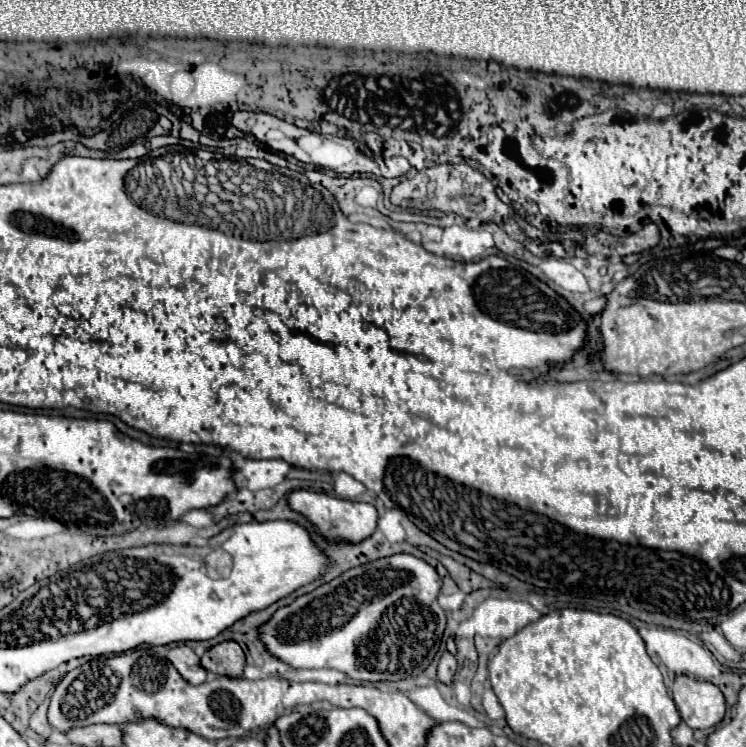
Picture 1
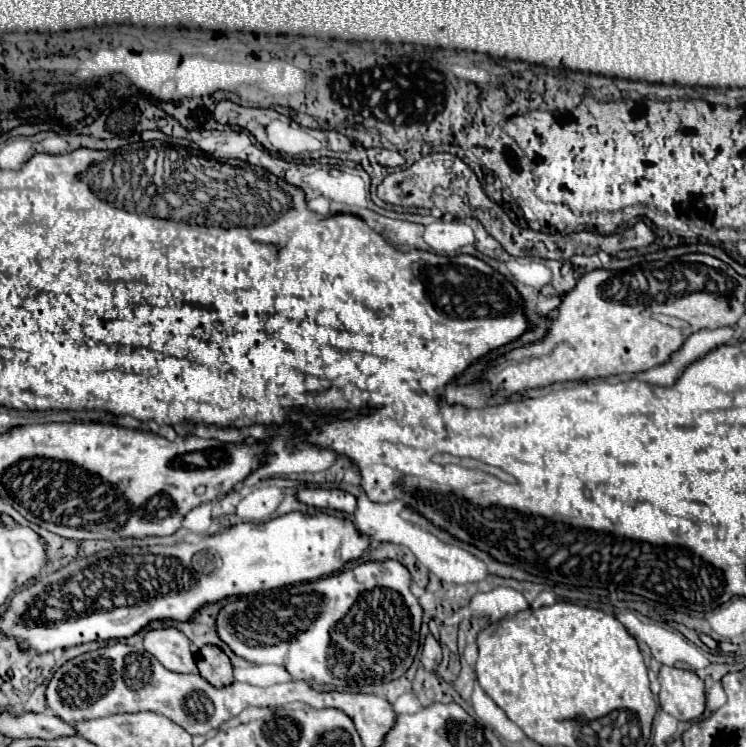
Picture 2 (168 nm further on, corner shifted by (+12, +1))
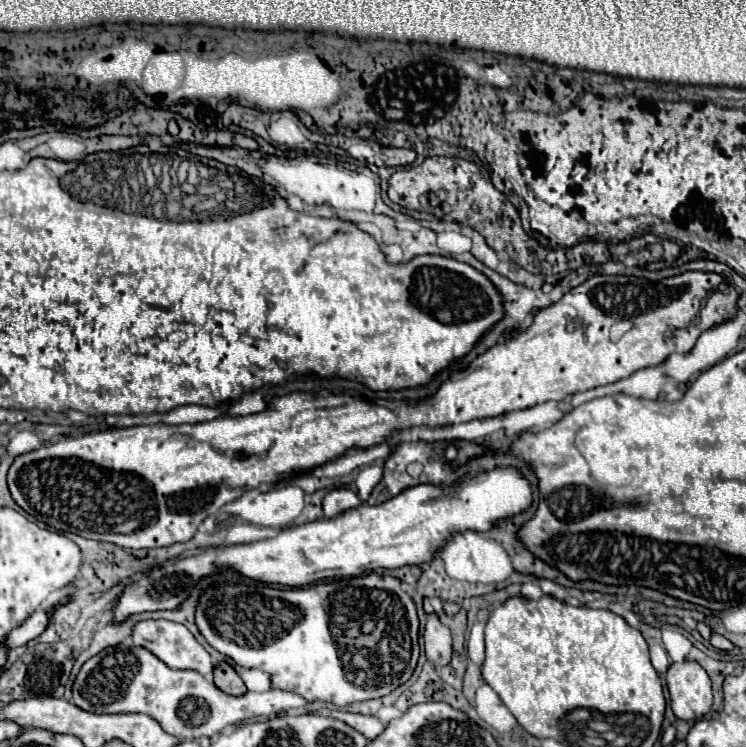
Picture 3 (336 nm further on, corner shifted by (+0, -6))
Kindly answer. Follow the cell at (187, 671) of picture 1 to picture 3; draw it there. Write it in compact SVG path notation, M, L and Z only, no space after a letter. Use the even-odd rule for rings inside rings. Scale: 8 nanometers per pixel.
M146 619L146 621L140 621L132 629L132 643L150 649L158 659L162 659L172 669L194 669L194 671L202 673L208 681L212 679L214 665L212 665L212 659L210 659L208 651L180 623L164 621L164 619Z

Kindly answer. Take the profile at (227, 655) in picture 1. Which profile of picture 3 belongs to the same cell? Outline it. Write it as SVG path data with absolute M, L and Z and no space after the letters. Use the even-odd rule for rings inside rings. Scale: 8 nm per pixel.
M220 663L214 669L214 685L220 691L228 693L228 695L244 695L246 693L244 681L238 677L238 673L234 671L234 667L228 665L228 663Z

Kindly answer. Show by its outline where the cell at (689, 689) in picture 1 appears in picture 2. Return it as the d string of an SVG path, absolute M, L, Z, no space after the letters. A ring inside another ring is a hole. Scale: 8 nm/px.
M662 666L658 672L660 708L682 722L698 720L706 706L704 682L690 670Z

